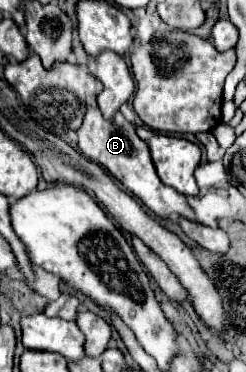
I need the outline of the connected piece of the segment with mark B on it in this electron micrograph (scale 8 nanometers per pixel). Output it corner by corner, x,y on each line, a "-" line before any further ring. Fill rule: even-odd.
89,106
87,114
85,114
85,120
83,120
81,128
77,130
77,146
79,146
83,156
87,156
89,160
93,160
93,162
101,164
103,168
107,168
109,174
115,180
119,180
131,194
135,194
157,216
161,216
161,218
185,216
189,220
195,220
195,214
189,208
185,196
179,194
175,188
165,186
159,180
159,176
155,172
155,166
151,162
147,144
137,136
135,124
127,122
121,112
117,112
113,116
113,120
107,120
107,118
101,116
97,106

